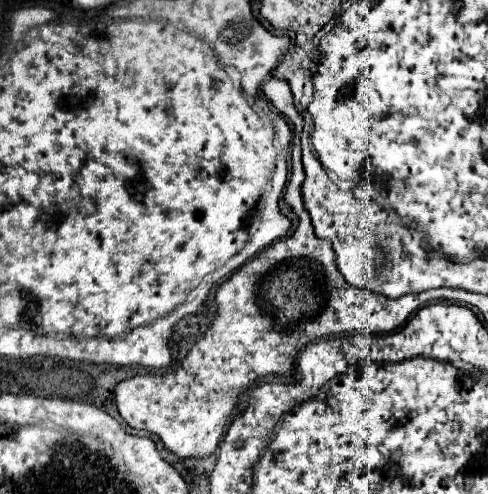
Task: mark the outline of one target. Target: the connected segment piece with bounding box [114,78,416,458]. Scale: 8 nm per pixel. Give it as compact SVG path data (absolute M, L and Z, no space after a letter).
M270 78L264 82L262 92L268 96L268 100L278 108L278 112L292 122L294 136L292 136L292 178L286 186L284 200L296 216L300 216L300 226L296 234L290 238L278 240L270 246L266 246L260 254L256 254L250 262L246 262L242 268L238 268L230 280L226 280L216 290L216 302L218 302L218 318L212 322L212 326L206 330L202 338L196 340L188 356L184 358L182 366L172 374L148 374L148 376L134 376L124 382L120 382L114 388L116 394L116 406L120 416L128 422L128 426L136 430L146 430L164 442L164 446L174 452L178 458L190 458L190 456L210 456L214 454L224 428L230 422L232 408L238 400L238 394L246 390L256 378L262 378L266 374L290 374L296 362L298 352L314 340L320 340L324 336L336 336L336 334L352 334L352 332L392 332L400 324L404 324L410 314L416 312L416 294L402 296L402 298L386 298L384 294L372 292L368 288L354 288L348 282L344 284L344 276L340 276L334 252L330 250L330 244L326 240L320 240L314 236L314 226L310 222L310 214L304 208L302 202L302 182L304 182L304 170L300 162L300 132L304 126L302 116L296 112L292 102L292 92L286 80Z

